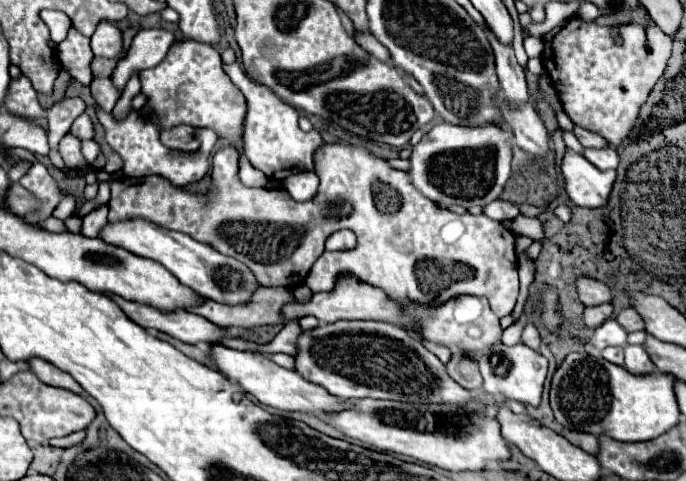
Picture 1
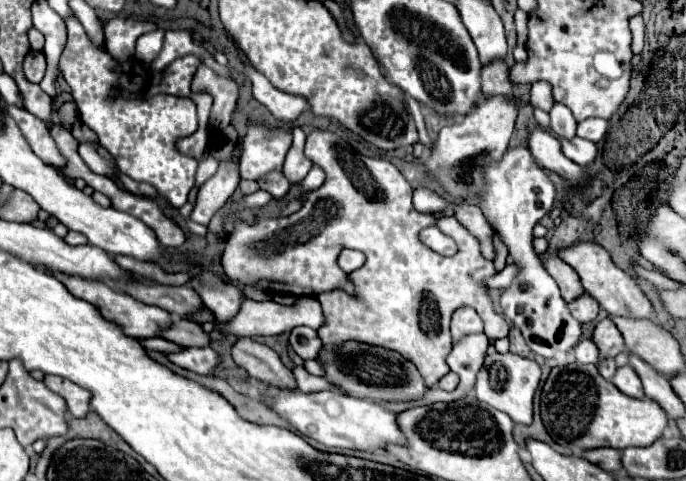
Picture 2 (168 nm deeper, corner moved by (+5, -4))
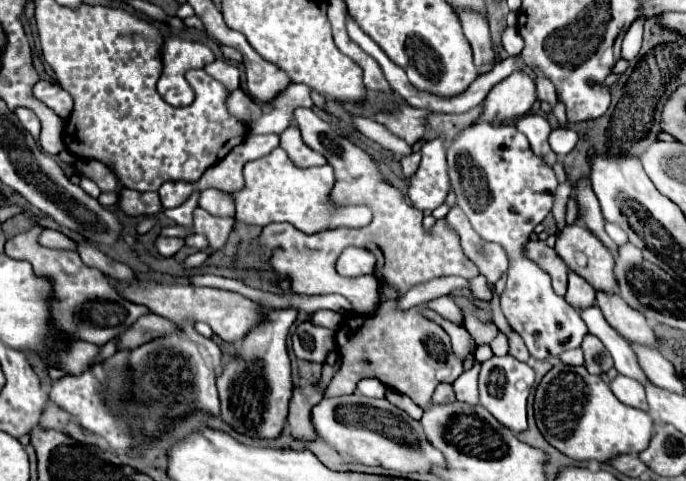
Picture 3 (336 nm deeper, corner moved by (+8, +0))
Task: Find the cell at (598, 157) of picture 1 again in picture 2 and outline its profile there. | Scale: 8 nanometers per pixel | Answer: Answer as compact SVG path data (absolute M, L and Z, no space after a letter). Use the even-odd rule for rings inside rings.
M572 138L572 140L560 140L562 144L562 152L574 160L576 164L580 166L588 166L596 160L598 156L598 150L596 150L596 144L590 142L590 140L584 140L584 138Z

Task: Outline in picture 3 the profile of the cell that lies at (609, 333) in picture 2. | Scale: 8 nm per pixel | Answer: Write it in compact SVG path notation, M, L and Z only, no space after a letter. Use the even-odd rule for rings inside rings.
M589 334L587 340L583 340L581 348L583 348L583 354L585 354L583 366L587 368L589 374L603 374L603 372L609 372L613 368L611 354L607 354L607 350L599 342L599 338Z

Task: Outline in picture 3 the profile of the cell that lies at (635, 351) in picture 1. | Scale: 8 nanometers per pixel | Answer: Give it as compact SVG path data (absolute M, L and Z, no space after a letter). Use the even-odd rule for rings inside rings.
M619 374L609 386L611 386L613 394L617 396L617 400L621 400L623 404L627 404L631 408L637 408L637 410L643 410L643 412L649 410L647 400L645 400L645 390L639 382Z

